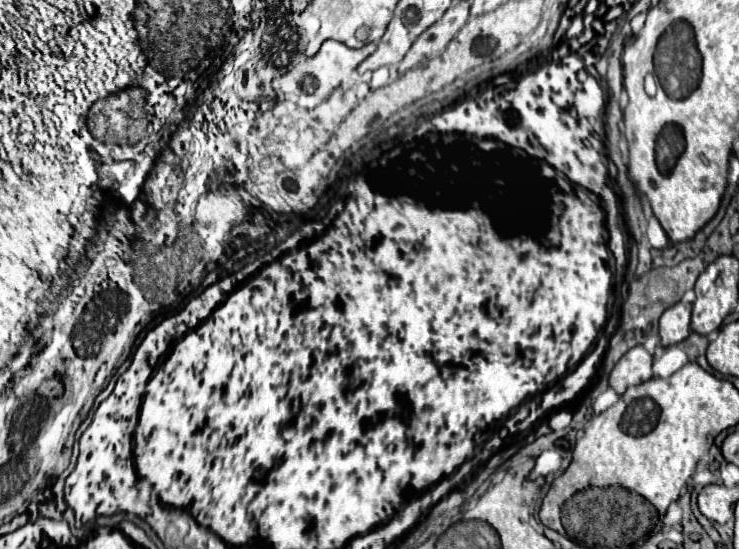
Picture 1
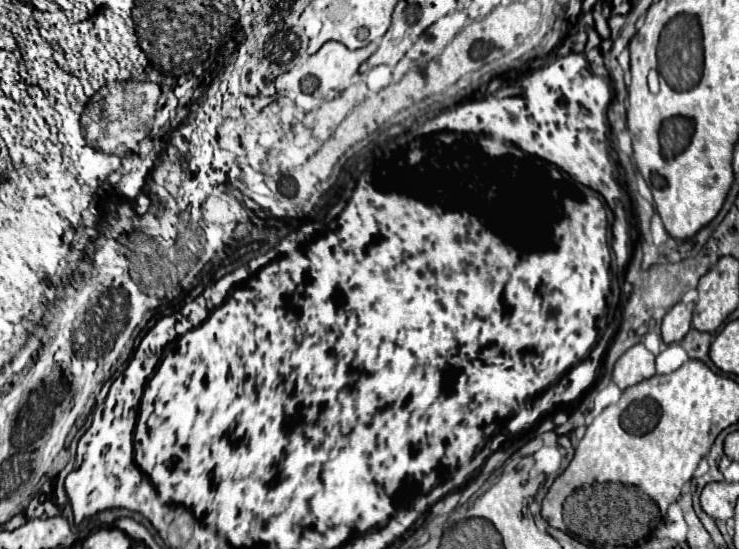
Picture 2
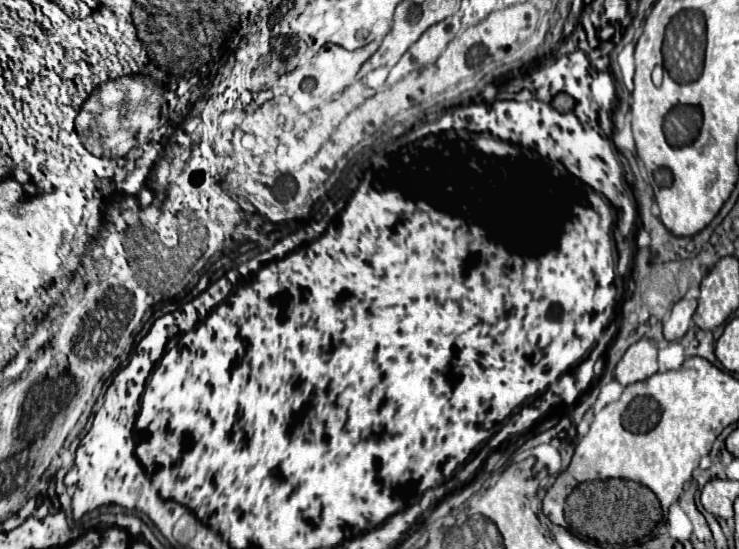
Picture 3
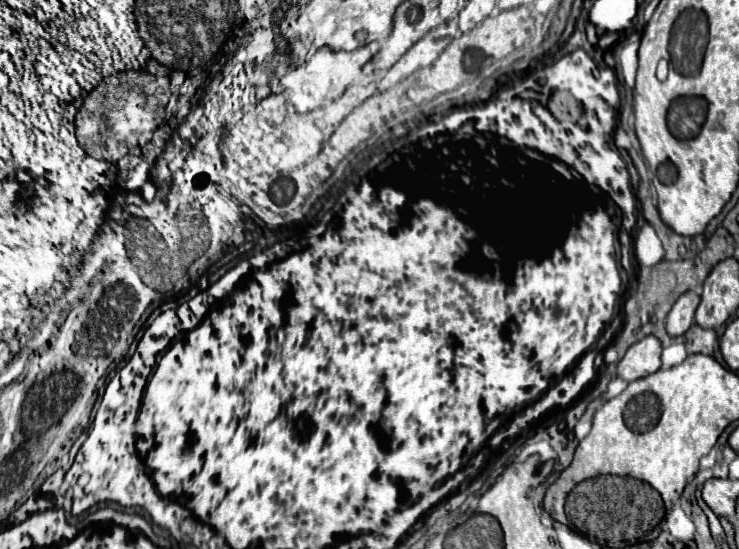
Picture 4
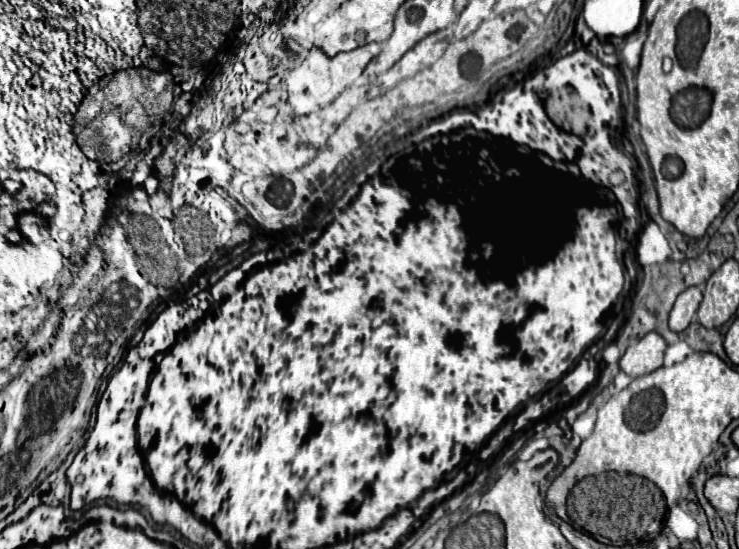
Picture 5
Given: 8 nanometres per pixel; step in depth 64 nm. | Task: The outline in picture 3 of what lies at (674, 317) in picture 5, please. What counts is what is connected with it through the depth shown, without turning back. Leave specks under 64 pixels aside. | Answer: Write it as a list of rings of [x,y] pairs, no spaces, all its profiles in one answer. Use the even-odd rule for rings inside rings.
[[[686,300],[676,302],[670,316],[664,320],[664,338],[670,340],[670,342],[680,340],[690,328],[694,310],[696,310],[696,300],[692,300],[692,302],[686,302]]]

